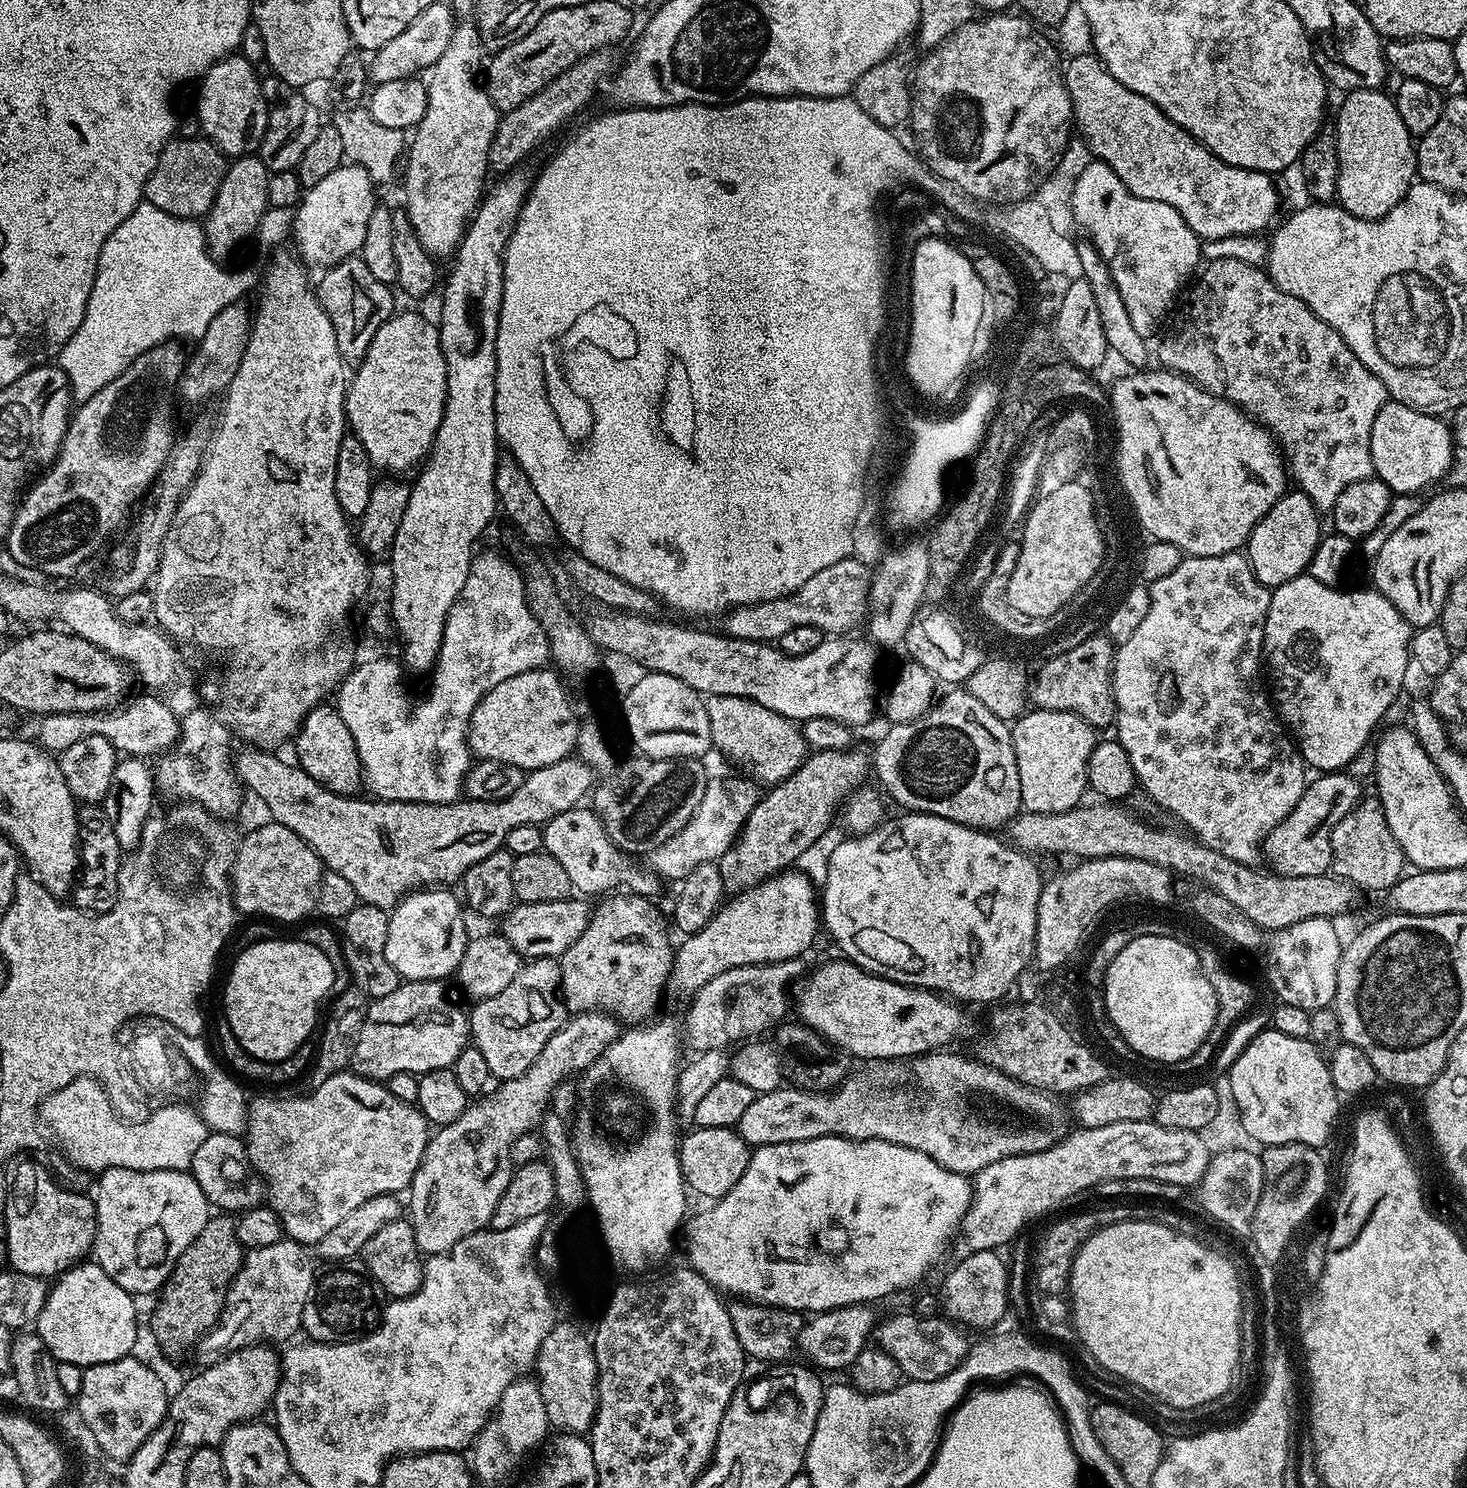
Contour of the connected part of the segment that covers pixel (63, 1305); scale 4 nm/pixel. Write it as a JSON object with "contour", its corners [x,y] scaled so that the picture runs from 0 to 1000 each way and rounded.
{"contour":[[[55,848],[51,852],[47,852],[46,855],[42,855],[37,862],[33,865],[31,877],[29,878],[28,882],[26,883],[25,887],[23,889],[23,894],[25,898],[29,899],[29,902],[31,902],[34,910],[40,916],[52,917],[54,919],[58,920],[62,918],[62,917],[80,915],[85,911],[91,911],[91,907],[90,905],[93,903],[93,876],[90,874],[92,874],[91,869],[83,867],[83,864],[80,864],[80,862],[78,862],[78,859],[75,859],[75,856],[72,856],[72,853],[70,853],[65,848]]]}

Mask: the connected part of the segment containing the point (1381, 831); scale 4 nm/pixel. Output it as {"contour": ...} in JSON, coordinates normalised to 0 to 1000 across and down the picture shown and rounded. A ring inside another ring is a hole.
{"contour":[[[928,537],[918,550],[909,555],[907,586],[914,591],[919,591],[925,598],[930,597],[933,599],[943,601],[958,588],[958,579],[950,560],[948,560],[948,555],[945,555],[945,547],[941,543],[940,537],[935,537]]]}

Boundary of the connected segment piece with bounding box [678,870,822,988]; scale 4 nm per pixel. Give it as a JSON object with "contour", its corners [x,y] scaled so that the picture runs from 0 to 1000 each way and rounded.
{"contour":[[[535,585],[513,597],[501,600],[485,619],[479,622],[479,625],[466,630],[468,637],[464,637],[466,642],[462,647],[462,655],[479,656],[480,664],[483,661],[480,657],[486,658],[498,651],[547,643],[547,640],[553,636],[556,626],[560,626],[560,624],[558,599],[554,596],[554,592],[547,585]]]}

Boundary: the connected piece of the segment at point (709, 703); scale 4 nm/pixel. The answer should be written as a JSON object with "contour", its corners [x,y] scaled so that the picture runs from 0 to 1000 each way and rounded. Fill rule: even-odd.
{"contour":[[[484,468],[481,470],[481,480],[484,480],[484,493],[485,494],[485,503],[491,505],[499,513],[502,513],[504,518],[511,524],[515,525],[518,528],[532,527],[541,517],[548,514],[551,507],[552,502],[548,497],[546,487],[542,484],[537,484],[533,480],[528,477],[522,477],[517,472],[511,469],[503,469],[502,468]]]}

